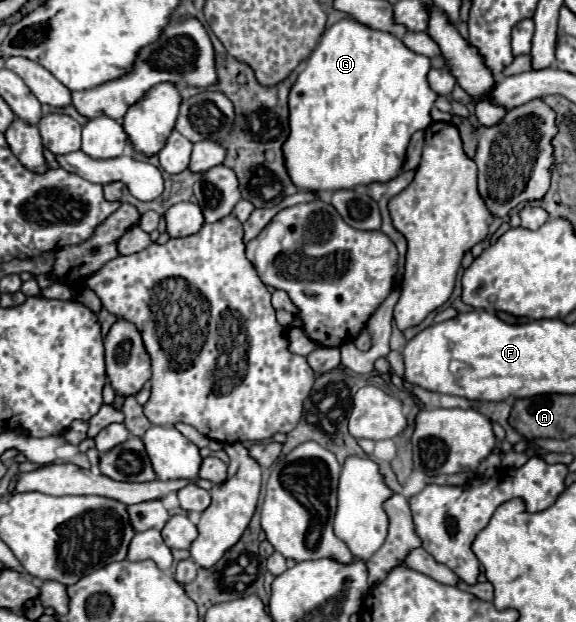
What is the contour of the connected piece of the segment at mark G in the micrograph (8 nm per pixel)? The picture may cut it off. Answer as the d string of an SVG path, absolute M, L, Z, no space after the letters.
M345 18L325 30L321 44L305 62L305 68L299 72L289 92L285 168L289 170L293 184L299 190L321 194L393 180L405 164L411 134L431 124L429 112L437 94L427 84L429 68L429 58L409 50L397 36L367 28L351 18Z

